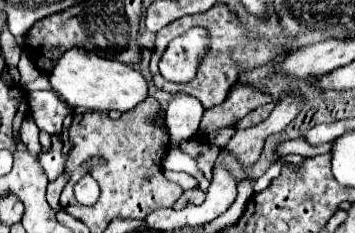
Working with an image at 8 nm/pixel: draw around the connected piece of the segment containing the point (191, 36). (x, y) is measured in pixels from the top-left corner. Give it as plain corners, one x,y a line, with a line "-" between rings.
191,28
177,36
165,50
159,70
169,82
187,82
195,78
201,58
209,50
209,32
205,28

